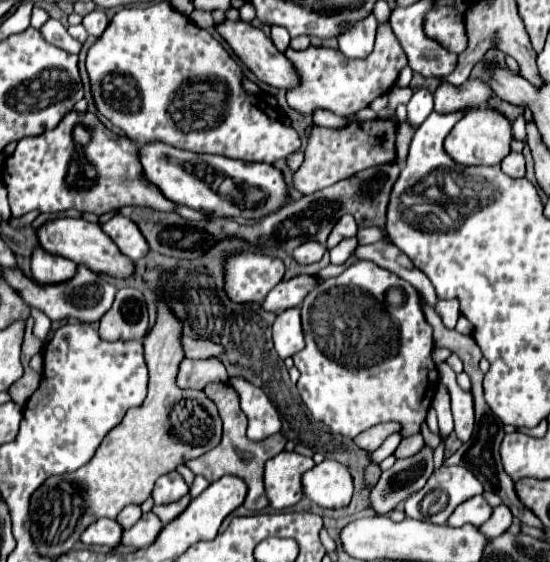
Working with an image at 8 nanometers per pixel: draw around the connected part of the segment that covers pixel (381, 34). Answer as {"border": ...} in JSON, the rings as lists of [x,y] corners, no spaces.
{"border":[[[380,23],[376,33],[376,47],[364,59],[346,59],[338,49],[330,47],[314,47],[310,45],[304,51],[296,51],[292,47],[286,49],[286,57],[298,65],[298,73],[302,73],[302,87],[294,91],[286,91],[288,107],[298,111],[300,115],[312,115],[316,109],[328,109],[340,117],[352,117],[360,109],[368,107],[376,97],[386,95],[400,75],[400,71],[408,65],[408,57],[400,47],[396,35],[392,33],[390,23]]]}

